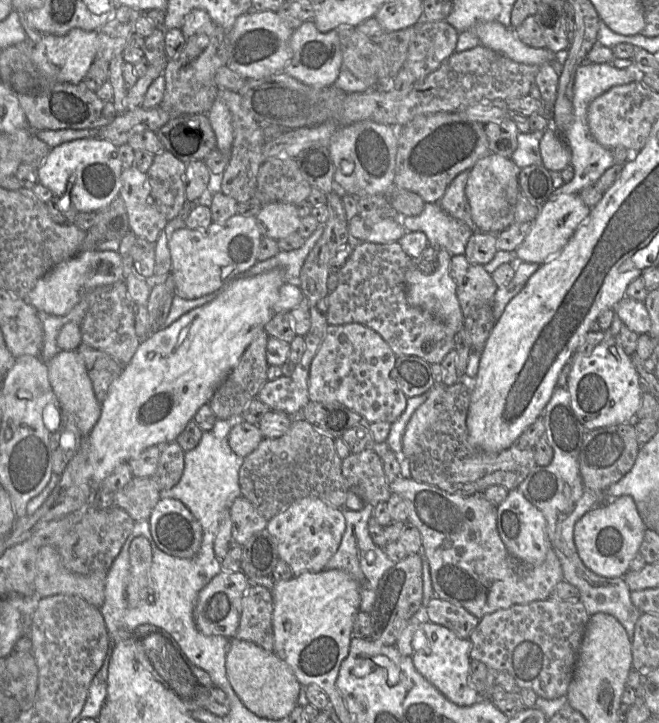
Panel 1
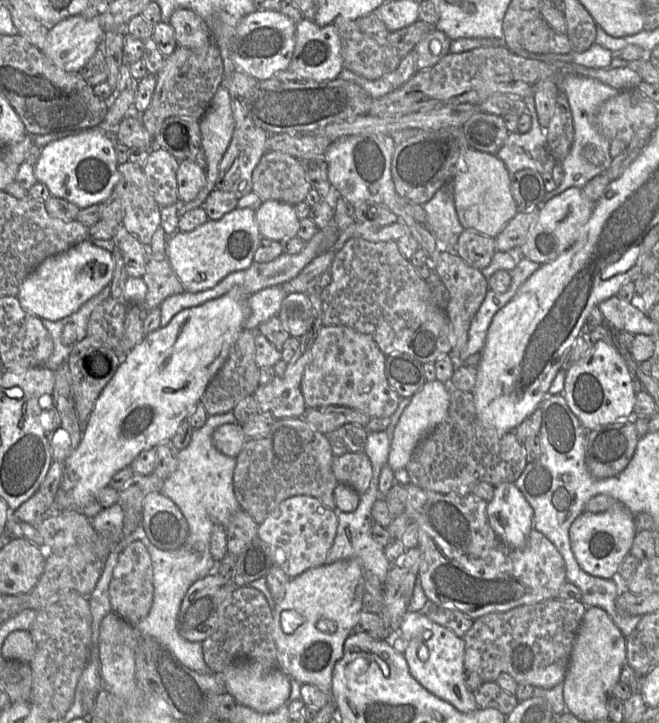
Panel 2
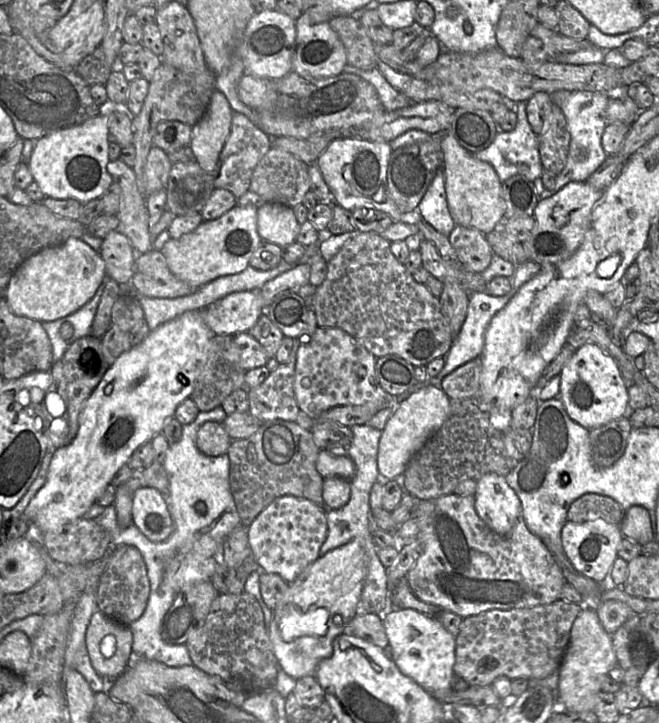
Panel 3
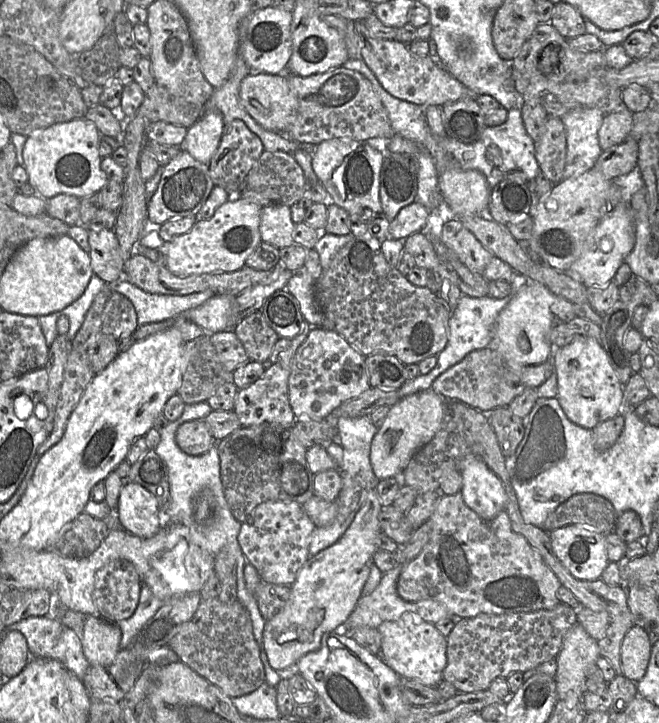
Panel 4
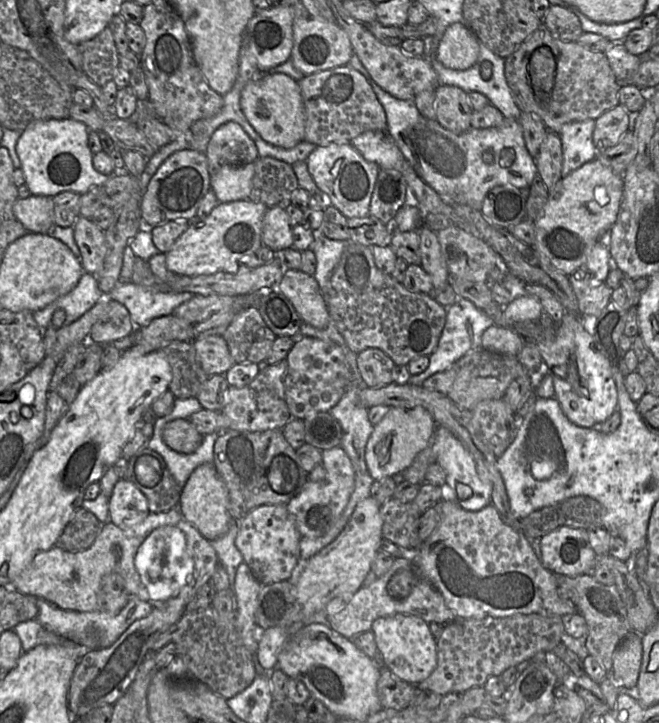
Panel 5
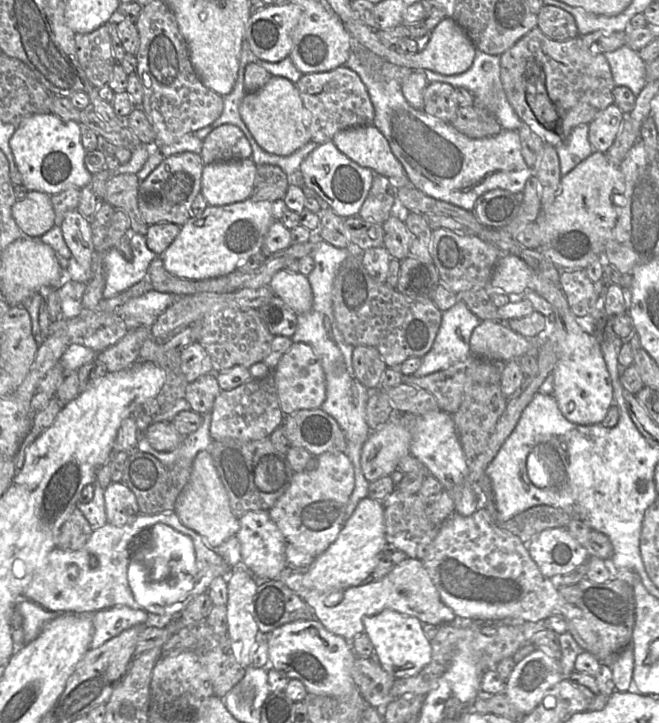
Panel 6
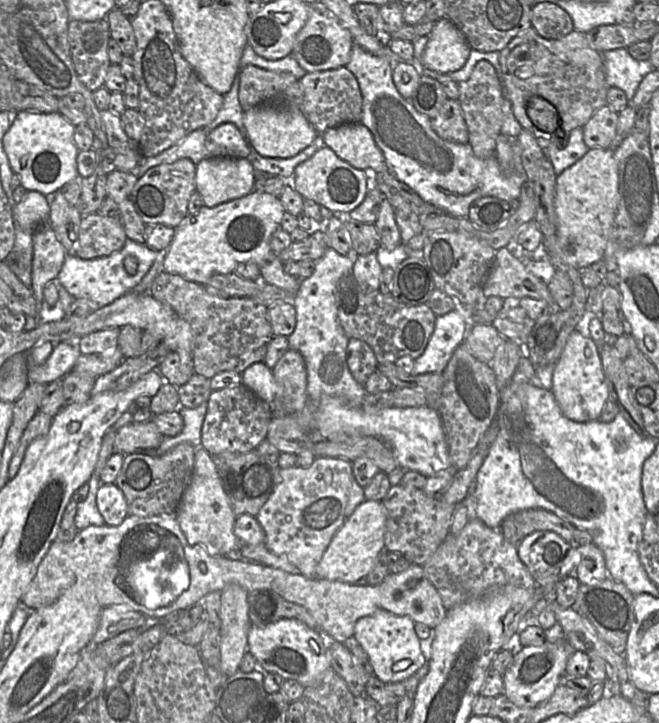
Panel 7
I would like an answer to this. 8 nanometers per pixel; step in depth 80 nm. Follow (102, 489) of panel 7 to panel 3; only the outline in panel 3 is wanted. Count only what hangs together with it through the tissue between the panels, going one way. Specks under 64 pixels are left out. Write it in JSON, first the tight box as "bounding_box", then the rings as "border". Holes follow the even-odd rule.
{"bounding_box":[132,487,173,542],"border":[[[141,487],[132,494],[132,520],[152,542],[165,541],[173,532],[173,519],[165,498],[151,487]]]}

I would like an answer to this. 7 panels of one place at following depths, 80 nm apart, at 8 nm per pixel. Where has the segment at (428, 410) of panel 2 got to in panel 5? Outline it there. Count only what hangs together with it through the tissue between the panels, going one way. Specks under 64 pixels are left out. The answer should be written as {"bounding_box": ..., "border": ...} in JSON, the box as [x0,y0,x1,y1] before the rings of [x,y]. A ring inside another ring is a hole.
{"bounding_box":[365,407,436,481],"border":[[[391,407],[384,418],[375,425],[366,445],[365,460],[372,478],[377,481],[404,472],[417,454],[430,445],[436,427],[432,415],[422,407]]]}

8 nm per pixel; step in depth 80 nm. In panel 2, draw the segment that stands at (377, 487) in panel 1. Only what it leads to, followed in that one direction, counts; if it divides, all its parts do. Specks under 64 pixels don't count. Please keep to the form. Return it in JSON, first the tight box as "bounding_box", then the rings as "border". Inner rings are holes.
{"bounding_box":[332,451,373,495],"border":[[[363,451],[334,457],[332,471],[339,483],[349,485],[359,495],[367,491],[373,477],[371,461]]]}

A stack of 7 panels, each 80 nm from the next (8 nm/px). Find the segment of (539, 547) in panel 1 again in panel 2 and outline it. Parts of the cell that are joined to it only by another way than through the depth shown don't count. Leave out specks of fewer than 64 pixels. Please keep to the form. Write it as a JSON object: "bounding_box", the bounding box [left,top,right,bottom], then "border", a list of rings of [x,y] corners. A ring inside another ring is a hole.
{"bounding_box":[487,483,534,548],"border":[[[513,483],[494,486],[487,517],[498,538],[513,548],[523,548],[533,527],[534,511]]]}

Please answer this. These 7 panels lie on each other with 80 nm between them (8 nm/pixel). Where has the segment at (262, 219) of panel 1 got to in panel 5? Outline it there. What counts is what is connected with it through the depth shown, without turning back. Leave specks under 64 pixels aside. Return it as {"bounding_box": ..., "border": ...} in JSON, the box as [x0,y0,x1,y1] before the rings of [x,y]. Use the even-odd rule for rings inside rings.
{"bounding_box":[262,205,292,252],"border":[[[277,205],[268,208],[262,222],[262,245],[274,252],[292,247],[291,229],[285,206]]]}

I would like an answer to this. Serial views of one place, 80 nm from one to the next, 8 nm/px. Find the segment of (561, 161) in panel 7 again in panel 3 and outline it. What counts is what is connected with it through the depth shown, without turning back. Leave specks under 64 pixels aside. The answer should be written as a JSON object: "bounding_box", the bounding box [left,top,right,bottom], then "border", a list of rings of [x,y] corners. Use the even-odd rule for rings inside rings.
{"bounding_box":[546,90,610,195],"border":[[[558,90],[551,95],[554,104],[559,106],[565,115],[570,132],[570,145],[566,164],[557,175],[554,188],[546,195],[559,191],[569,182],[587,181],[608,156],[601,142],[603,131],[607,125],[606,107],[610,100],[607,93]]]}

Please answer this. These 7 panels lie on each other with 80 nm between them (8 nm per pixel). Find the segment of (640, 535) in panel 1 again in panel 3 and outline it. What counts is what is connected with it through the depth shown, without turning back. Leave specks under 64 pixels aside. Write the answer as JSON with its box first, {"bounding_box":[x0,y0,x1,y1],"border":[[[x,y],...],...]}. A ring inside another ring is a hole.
{"bounding_box":[561,519,623,582],"border":[[[599,519],[582,523],[567,522],[561,531],[562,546],[573,568],[597,582],[602,582],[609,575],[623,538],[620,526]]]}

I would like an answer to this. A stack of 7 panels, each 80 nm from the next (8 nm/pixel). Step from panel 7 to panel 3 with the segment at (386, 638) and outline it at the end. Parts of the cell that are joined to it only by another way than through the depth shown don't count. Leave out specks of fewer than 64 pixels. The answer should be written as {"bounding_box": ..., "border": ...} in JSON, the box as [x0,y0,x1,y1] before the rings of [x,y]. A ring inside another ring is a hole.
{"bounding_box":[382,609,456,692],"border":[[[414,609],[388,610],[382,616],[388,638],[387,652],[399,670],[428,692],[450,690],[455,676],[456,638],[433,616]]]}

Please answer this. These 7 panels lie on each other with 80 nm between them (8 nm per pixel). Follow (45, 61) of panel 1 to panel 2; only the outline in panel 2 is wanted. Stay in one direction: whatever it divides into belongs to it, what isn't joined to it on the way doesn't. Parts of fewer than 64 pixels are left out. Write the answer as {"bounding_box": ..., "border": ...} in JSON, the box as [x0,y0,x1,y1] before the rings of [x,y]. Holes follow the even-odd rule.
{"bounding_box":[42,16,103,72],"border":[[[71,16],[50,28],[42,53],[59,68],[79,72],[101,47],[103,35],[99,16]]]}

